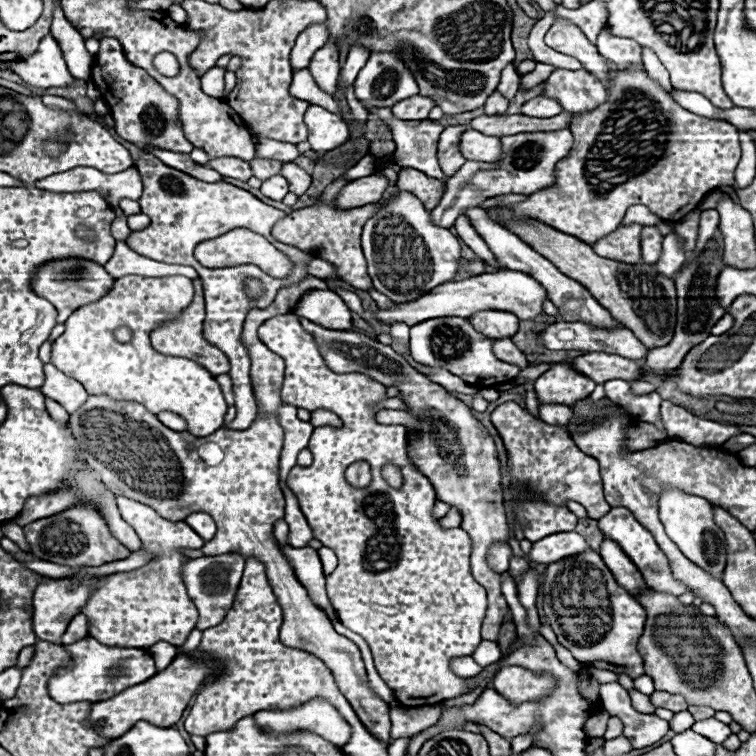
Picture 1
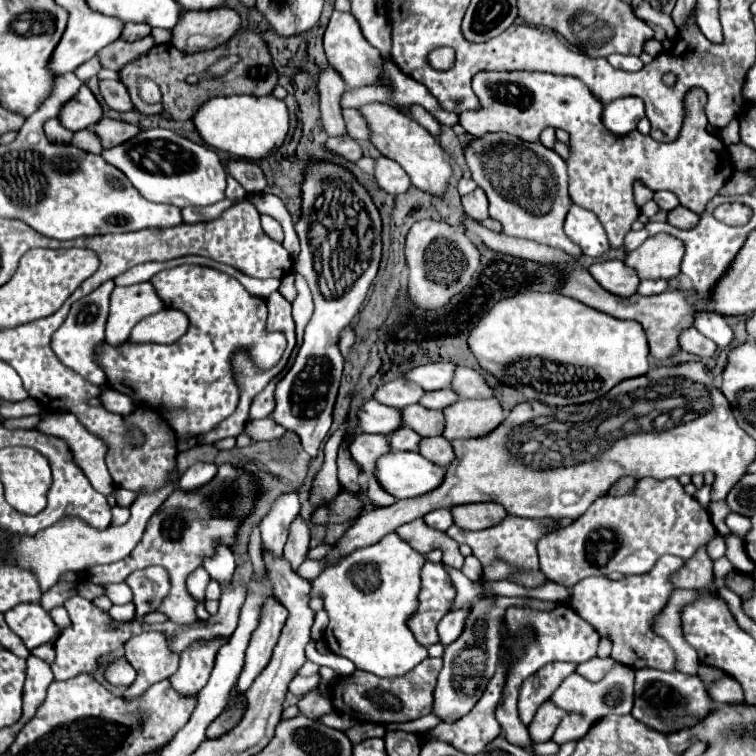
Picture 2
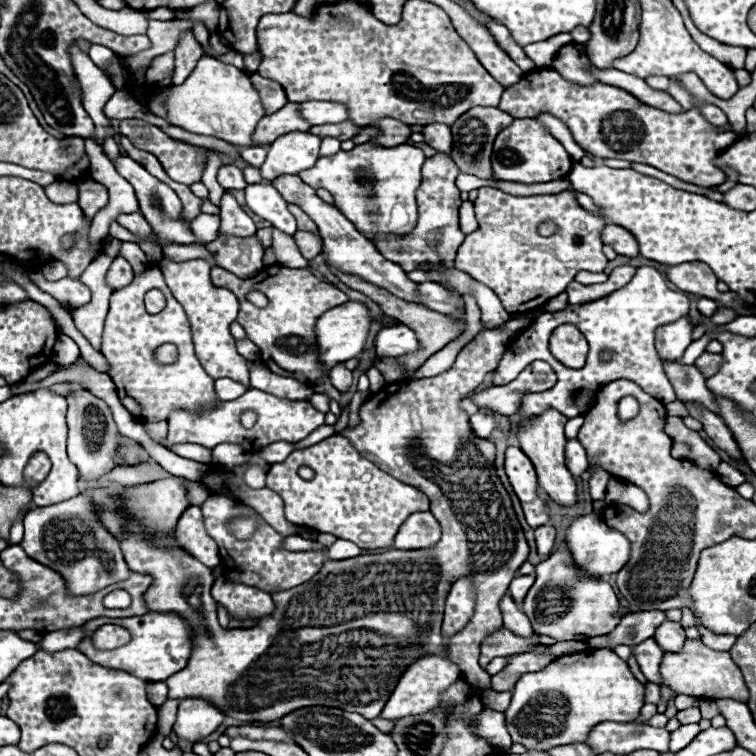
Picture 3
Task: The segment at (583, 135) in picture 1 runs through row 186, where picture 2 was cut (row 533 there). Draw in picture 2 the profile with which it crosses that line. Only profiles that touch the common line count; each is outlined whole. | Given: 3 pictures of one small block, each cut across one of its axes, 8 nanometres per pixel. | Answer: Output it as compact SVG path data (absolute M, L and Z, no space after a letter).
M642 478L632 494L618 498L606 494L572 524L544 534L538 540L540 572L546 580L566 588L572 588L582 578L608 576L610 572L622 572L624 576L646 574L660 556L674 554L688 560L716 536L708 510L684 492L678 478Z

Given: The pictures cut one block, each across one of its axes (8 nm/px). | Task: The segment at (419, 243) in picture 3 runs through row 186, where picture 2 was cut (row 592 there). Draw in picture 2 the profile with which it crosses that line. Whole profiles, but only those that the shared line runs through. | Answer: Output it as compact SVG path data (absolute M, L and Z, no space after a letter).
M426 562L422 568L422 588L418 594L416 614L408 620L408 628L418 642L428 648L438 640L436 626L450 612L456 598L456 588L442 564Z

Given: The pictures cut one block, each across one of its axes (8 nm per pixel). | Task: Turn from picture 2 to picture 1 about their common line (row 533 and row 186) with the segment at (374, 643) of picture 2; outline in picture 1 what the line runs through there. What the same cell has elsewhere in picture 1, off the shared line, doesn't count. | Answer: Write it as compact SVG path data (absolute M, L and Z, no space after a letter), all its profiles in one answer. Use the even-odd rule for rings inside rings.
M376 168L376 174L386 174L392 186L384 192L384 198L378 200L382 210L372 220L368 220L362 230L362 250L368 260L368 274L374 282L374 288L390 300L410 302L456 276L462 260L460 240L448 228L434 226L430 222L430 212L424 210L416 196L410 196L410 192L396 192L394 182L398 170ZM392 196L396 196L394 202L386 204Z

